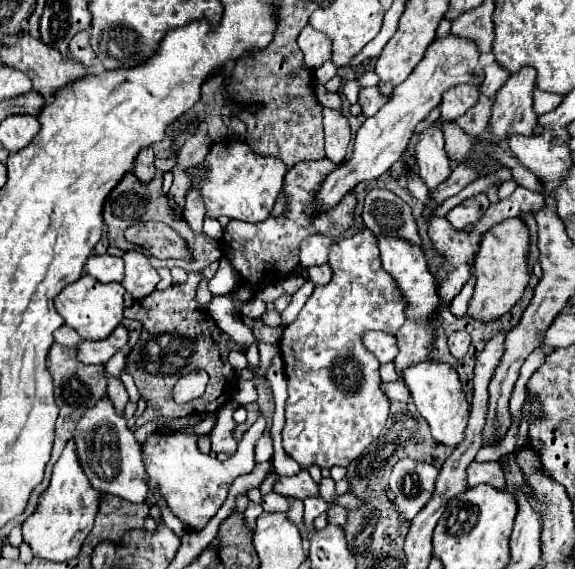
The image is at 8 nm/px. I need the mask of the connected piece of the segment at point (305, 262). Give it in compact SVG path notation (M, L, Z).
M320 235L306 237L300 243L300 265L302 267L324 265L328 259L328 245L332 245L330 237L320 237Z

